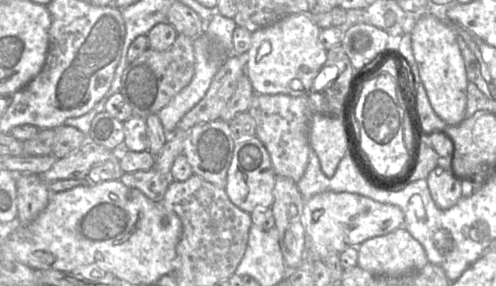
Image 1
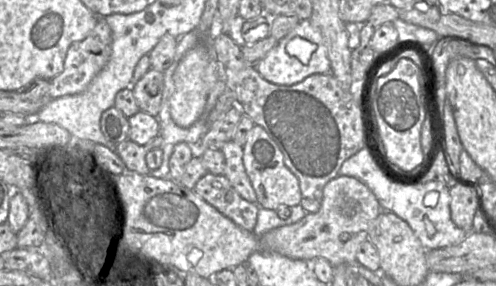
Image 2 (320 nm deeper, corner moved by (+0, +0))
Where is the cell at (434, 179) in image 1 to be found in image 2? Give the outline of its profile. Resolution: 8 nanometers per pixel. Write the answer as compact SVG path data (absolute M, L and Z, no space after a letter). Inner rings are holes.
M456 184L449 188L450 217L459 228L471 232L473 218L478 210L478 200L475 192L466 186Z

